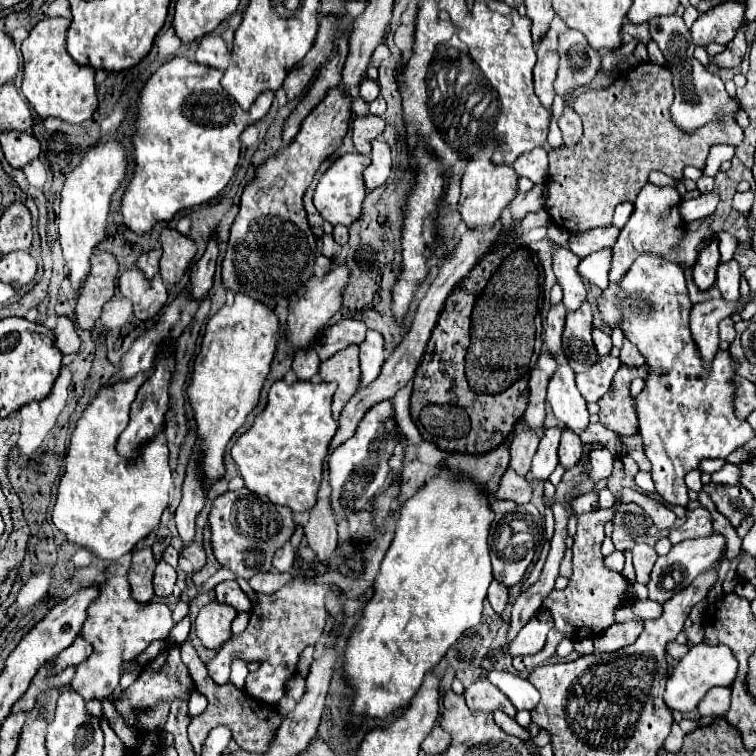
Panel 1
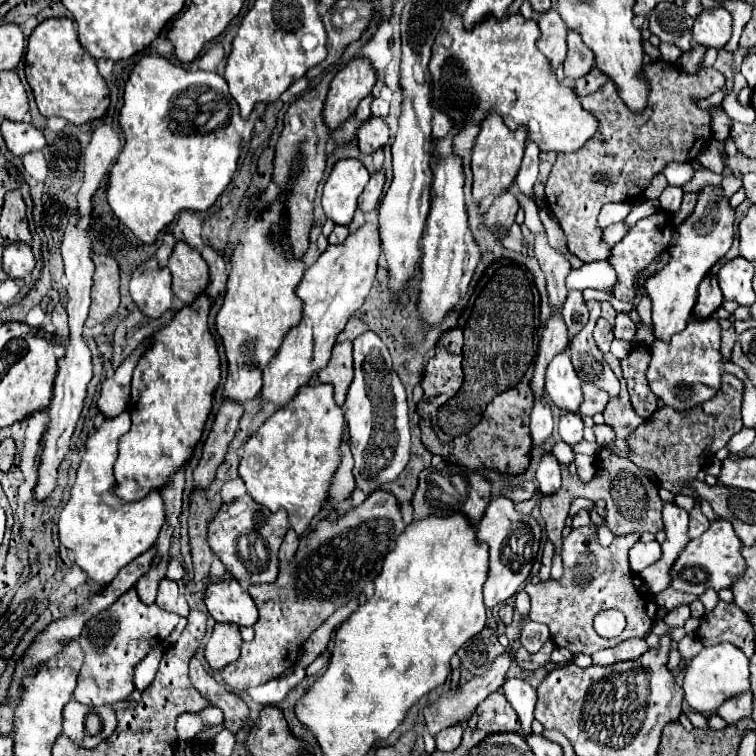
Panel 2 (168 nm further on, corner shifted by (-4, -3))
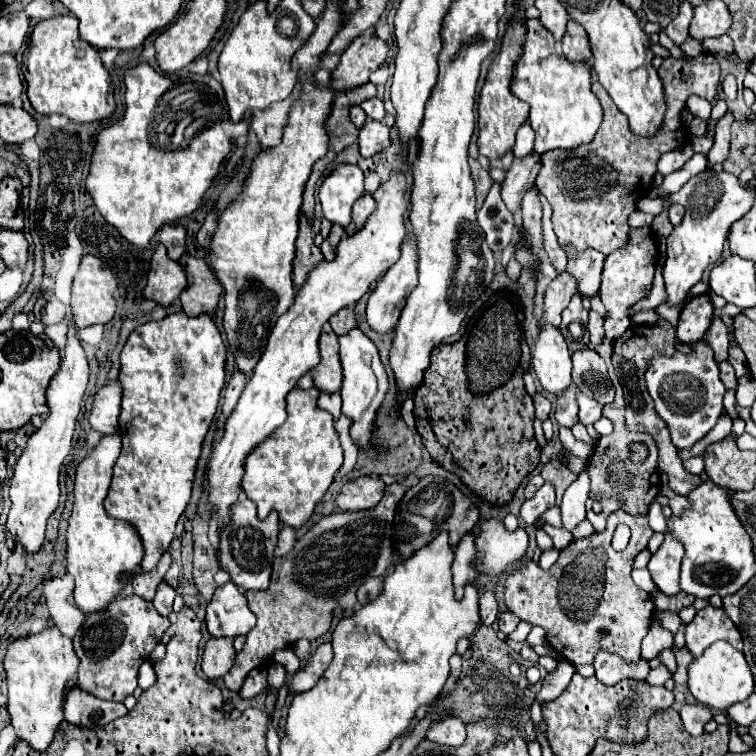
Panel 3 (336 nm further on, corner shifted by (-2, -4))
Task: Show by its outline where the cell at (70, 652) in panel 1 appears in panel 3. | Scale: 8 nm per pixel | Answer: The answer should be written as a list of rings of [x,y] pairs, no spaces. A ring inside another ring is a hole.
[[[44,628],[38,634],[28,634],[8,646],[6,658],[8,680],[8,712],[20,740],[26,740],[34,750],[44,750],[64,720],[66,692],[76,684],[78,656],[72,648],[72,638],[66,638],[58,628]]]

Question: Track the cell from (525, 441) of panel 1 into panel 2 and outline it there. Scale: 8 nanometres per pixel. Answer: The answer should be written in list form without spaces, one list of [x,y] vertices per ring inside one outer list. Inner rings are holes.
[[[540,401],[532,409],[530,417],[530,431],[532,431],[532,445],[540,447],[552,433],[552,413],[546,401]]]

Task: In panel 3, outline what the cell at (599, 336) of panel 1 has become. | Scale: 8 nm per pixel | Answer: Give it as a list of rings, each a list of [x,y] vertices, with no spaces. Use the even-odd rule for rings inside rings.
[[[590,310],[590,320],[586,324],[586,330],[590,334],[590,344],[592,346],[596,346],[596,344],[600,344],[604,340],[604,328],[602,326],[604,326],[604,318],[598,312]]]

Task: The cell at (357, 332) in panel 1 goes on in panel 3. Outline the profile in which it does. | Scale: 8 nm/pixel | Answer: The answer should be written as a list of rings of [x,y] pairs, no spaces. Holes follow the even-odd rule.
[[[342,308],[340,312],[336,312],[336,314],[330,318],[330,324],[332,324],[334,332],[340,336],[342,332],[348,332],[350,328],[356,328],[354,312],[352,312],[350,308]]]

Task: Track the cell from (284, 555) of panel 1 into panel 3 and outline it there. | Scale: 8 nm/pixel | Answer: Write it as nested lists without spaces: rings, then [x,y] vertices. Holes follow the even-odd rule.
[[[282,526],[280,534],[278,534],[278,544],[274,550],[274,556],[284,556],[286,552],[290,552],[290,548],[294,548],[294,540],[296,540],[296,532],[290,526]]]

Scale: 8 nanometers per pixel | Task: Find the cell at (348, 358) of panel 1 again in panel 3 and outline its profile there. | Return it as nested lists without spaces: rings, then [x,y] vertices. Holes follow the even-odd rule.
[[[326,322],[320,336],[320,364],[312,370],[314,386],[322,392],[338,392],[342,386],[342,366],[338,360],[338,336]]]

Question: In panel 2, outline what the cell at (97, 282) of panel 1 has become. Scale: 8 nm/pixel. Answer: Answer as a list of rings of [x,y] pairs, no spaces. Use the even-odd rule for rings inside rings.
[[[92,255],[92,259],[96,271],[94,271],[94,287],[92,287],[92,305],[90,305],[90,315],[86,319],[86,327],[104,323],[120,305],[118,263],[108,255]]]

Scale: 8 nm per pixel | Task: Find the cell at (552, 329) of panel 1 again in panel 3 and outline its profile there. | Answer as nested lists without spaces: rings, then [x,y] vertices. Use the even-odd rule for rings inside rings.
[[[534,186],[522,198],[522,218],[524,218],[524,226],[528,228],[528,232],[532,236],[532,248],[534,250],[542,248],[542,228],[540,228],[542,204],[540,204],[540,198],[538,198],[538,192]]]

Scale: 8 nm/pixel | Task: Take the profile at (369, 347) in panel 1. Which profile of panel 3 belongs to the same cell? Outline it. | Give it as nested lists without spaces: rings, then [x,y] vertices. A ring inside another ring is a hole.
[[[358,328],[348,330],[346,334],[338,338],[338,344],[340,344],[338,352],[340,352],[340,362],[342,362],[342,372],[344,372],[344,380],[340,388],[342,412],[352,418],[350,436],[360,448],[360,444],[366,444],[366,440],[370,440],[370,428],[374,426],[376,410],[380,408],[384,394],[388,390],[388,378],[386,378],[386,372],[384,372],[384,366],[380,362],[374,342],[362,330]]]

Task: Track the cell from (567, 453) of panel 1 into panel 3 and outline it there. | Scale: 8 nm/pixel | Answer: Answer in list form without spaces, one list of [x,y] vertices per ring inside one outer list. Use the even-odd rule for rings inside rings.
[[[574,386],[560,392],[554,416],[558,420],[558,426],[572,428],[578,422],[578,404],[576,404],[576,388]]]

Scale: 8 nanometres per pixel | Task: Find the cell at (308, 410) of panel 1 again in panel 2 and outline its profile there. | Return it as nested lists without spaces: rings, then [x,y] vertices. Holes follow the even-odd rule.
[[[318,383],[314,387],[304,385],[298,389],[294,399],[288,405],[280,407],[272,417],[268,417],[262,423],[262,427],[242,447],[244,453],[240,459],[240,477],[246,483],[248,495],[254,497],[260,505],[268,507],[270,511],[286,509],[290,525],[298,535],[302,535],[312,517],[322,509],[322,501],[328,493],[332,471],[336,471],[342,427],[344,427],[344,413],[334,401],[334,387],[324,383]]]

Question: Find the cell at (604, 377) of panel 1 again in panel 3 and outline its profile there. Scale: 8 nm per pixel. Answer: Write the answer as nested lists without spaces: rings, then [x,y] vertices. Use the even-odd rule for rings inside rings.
[[[578,392],[578,404],[580,404],[580,422],[584,426],[594,424],[596,420],[600,420],[600,412],[602,412],[602,404],[598,404],[596,400],[590,400],[588,396],[584,396],[582,392]]]

